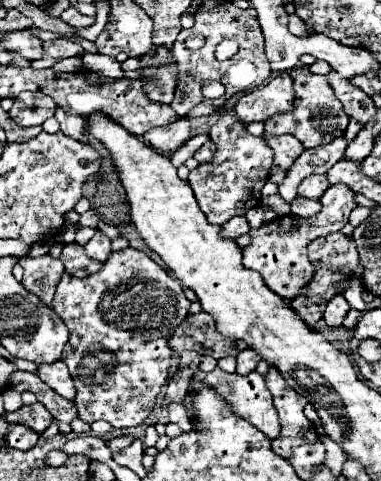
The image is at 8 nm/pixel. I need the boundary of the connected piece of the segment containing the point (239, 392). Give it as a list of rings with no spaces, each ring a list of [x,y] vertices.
[[[219,367],[213,369],[211,373],[203,373],[203,371],[197,371],[195,373],[195,379],[207,383],[209,387],[213,385],[231,405],[233,405],[233,411],[235,415],[247,419],[251,425],[255,425],[259,431],[263,431],[269,439],[275,439],[279,435],[279,417],[277,417],[277,411],[273,407],[273,401],[271,401],[271,393],[269,389],[265,387],[265,381],[263,377],[257,373],[257,371],[251,371],[249,375],[237,375],[237,373],[225,373],[221,371]]]

